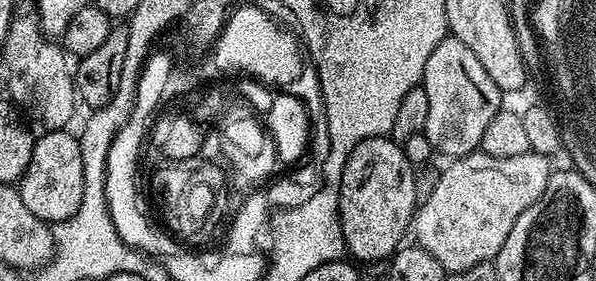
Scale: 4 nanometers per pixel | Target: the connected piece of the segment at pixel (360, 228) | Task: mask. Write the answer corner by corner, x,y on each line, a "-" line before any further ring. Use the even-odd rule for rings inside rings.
390,136
370,137
361,143
357,143
357,147
353,147
353,151
349,155
341,175
339,222
341,223
343,242
347,245
347,253
356,262
386,262
391,254
400,248
401,242
404,240
402,237
406,233
408,236
417,208
417,197
415,201
415,173
417,173
416,166
411,165
409,159
405,159
402,144
392,141

